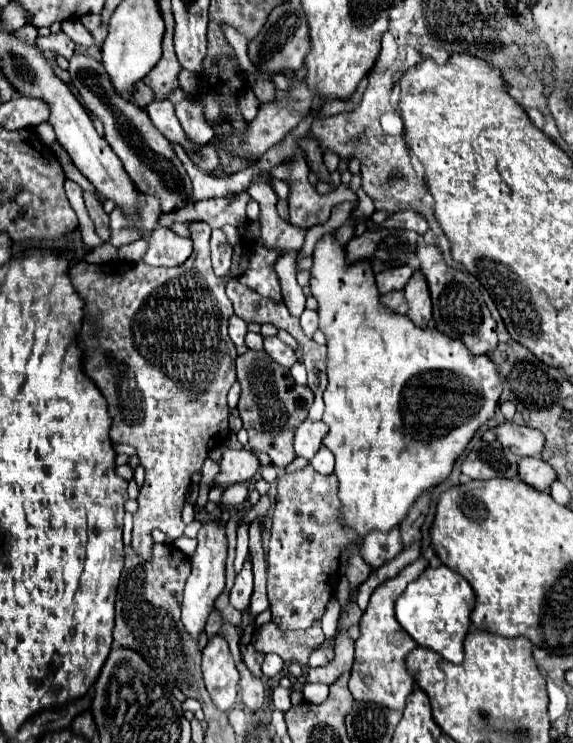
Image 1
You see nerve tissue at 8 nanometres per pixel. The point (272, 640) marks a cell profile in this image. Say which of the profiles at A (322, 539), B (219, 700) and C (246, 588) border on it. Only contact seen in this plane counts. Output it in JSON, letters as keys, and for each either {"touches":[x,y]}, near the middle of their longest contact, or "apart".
{"A":{"touches":[293,630]},"B":"apart","C":"apart"}

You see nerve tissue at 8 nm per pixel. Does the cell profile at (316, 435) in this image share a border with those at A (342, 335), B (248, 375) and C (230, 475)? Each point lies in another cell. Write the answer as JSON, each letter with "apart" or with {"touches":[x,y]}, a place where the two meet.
{"A":{"touches":[326,432]},"B":{"touches":[293,436]},"C":"apart"}

